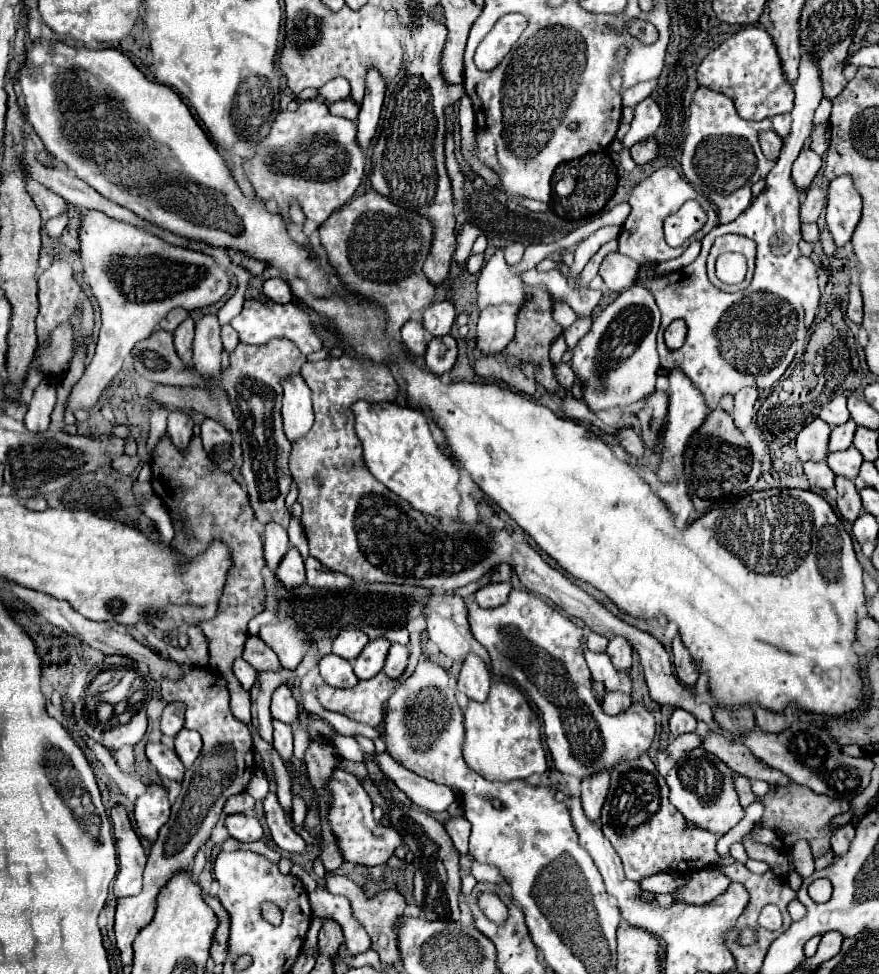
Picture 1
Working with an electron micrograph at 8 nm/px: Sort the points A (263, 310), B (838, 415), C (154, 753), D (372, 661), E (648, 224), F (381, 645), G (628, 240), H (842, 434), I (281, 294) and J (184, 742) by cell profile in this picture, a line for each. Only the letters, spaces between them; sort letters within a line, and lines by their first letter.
A
B
C
D F
E G
H
I
J

